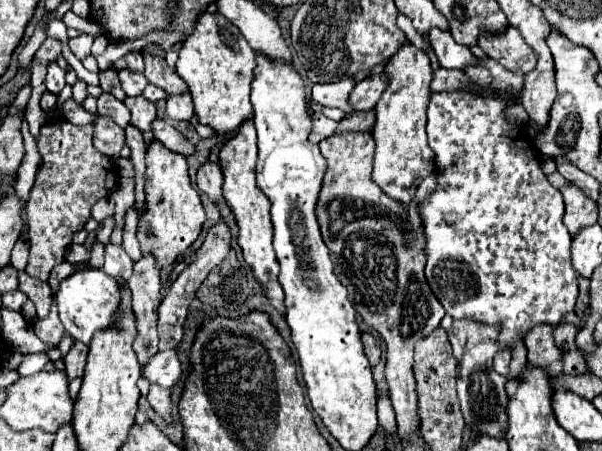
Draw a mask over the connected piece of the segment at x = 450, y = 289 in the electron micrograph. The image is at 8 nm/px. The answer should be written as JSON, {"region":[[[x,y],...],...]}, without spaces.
{"region":[[[476,59],[476,65],[468,65],[462,69],[468,77],[468,87],[464,87],[462,91],[454,91],[454,93],[432,93],[430,105],[428,105],[428,145],[432,147],[434,155],[436,155],[436,171],[438,171],[438,191],[432,191],[432,195],[428,195],[424,199],[424,203],[420,203],[420,219],[424,223],[424,237],[426,237],[426,267],[424,267],[424,275],[428,279],[428,285],[432,287],[432,293],[436,295],[436,299],[442,303],[442,307],[446,309],[448,315],[452,315],[454,319],[474,319],[480,323],[502,323],[502,333],[500,333],[500,341],[516,341],[516,339],[524,339],[524,333],[534,327],[534,325],[558,325],[558,321],[574,309],[576,297],[578,297],[578,275],[570,265],[570,241],[572,237],[568,235],[568,229],[562,223],[562,215],[564,215],[564,201],[562,201],[562,193],[558,189],[554,189],[546,175],[542,173],[540,167],[540,155],[536,151],[536,147],[532,145],[532,141],[526,137],[528,131],[524,131],[526,127],[516,127],[512,123],[506,121],[506,109],[510,105],[518,105],[520,103],[520,95],[522,95],[522,87],[524,87],[524,73],[522,71],[510,71],[504,65],[496,63],[494,59]]]}

